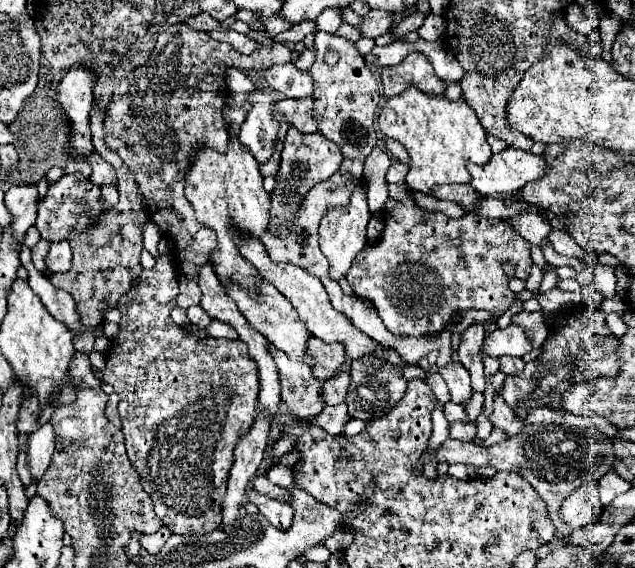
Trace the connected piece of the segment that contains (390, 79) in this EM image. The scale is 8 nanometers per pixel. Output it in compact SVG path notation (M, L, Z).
M410 53L400 65L384 69L382 75L384 95L398 95L410 85L416 85L428 95L442 95L444 93L444 81L436 77L428 57L424 53Z

